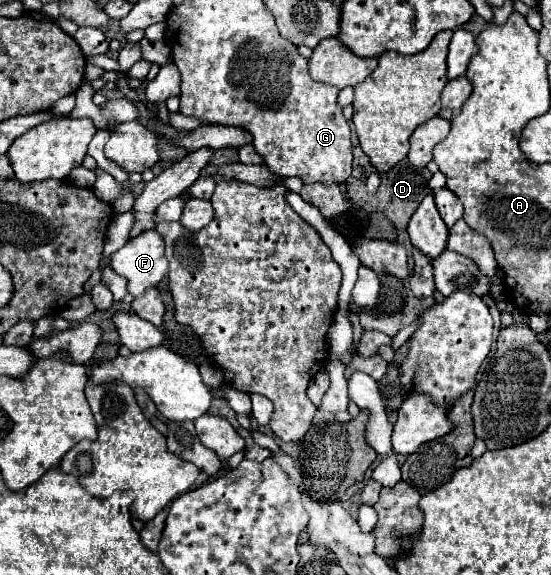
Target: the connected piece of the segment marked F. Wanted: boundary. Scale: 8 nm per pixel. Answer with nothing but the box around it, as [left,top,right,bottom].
[111,229,167,297]

